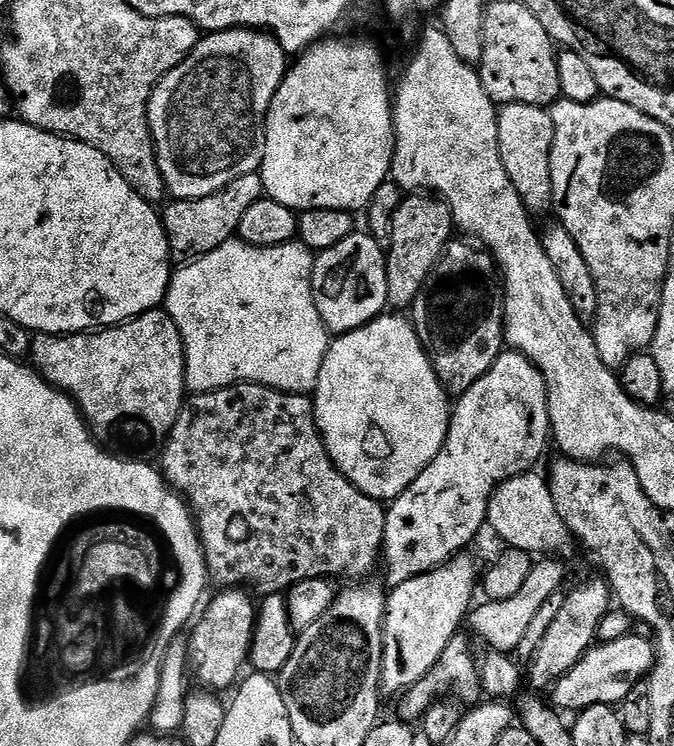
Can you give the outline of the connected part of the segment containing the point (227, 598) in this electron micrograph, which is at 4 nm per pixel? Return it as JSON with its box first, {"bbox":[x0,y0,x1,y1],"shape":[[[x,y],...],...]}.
{"bbox":[189,589,257,690],"shape":[[[225,589],[217,593],[212,602],[203,609],[197,619],[193,636],[189,637],[189,659],[203,687],[210,690],[226,688],[239,677],[241,666],[247,663],[249,646],[256,623],[257,607],[255,601],[243,589]]]}

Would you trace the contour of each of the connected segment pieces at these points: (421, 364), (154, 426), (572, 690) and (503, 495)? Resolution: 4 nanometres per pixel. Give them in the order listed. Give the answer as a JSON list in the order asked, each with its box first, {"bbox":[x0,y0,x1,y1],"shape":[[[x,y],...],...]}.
[{"bbox":[314,314,450,502],"shape":[[[381,314],[366,326],[337,335],[329,343],[314,393],[316,425],[334,466],[362,494],[381,502],[401,496],[444,448],[450,397],[442,386],[407,315]]]},{"bbox":[30,310,186,454],"shape":[[[164,310],[144,312],[127,324],[95,334],[37,335],[32,341],[30,360],[52,387],[59,388],[74,401],[97,441],[112,450],[133,448],[136,451],[133,453],[144,454],[140,452],[163,449],[164,441],[172,432],[174,422],[186,403],[182,334]]]},{"bbox":[553,634,658,712],"shape":[[[629,634],[614,642],[597,643],[587,650],[578,663],[555,683],[553,705],[560,710],[570,708],[581,712],[594,705],[619,705],[633,694],[636,683],[643,681],[652,671],[658,657],[651,639]]]},{"bbox":[487,470,570,554],"shape":[[[533,470],[531,472],[523,472],[520,476],[514,477],[513,480],[505,480],[502,484],[496,485],[496,490],[492,494],[492,499],[488,502],[488,518],[487,523],[490,525],[492,524],[492,528],[494,531],[497,532],[498,535],[501,536],[502,539],[505,540],[505,545],[508,548],[516,548],[520,552],[527,552],[529,554],[537,554],[536,552],[544,552],[540,554],[560,554],[556,552],[560,552],[563,550],[564,547],[567,546],[568,540],[570,541],[570,533],[568,527],[566,526],[566,522],[562,522],[562,518],[560,517],[560,511],[556,509],[556,503],[554,502],[554,498],[552,497],[552,492],[548,488],[547,479],[542,475],[539,476],[539,471]]]}]

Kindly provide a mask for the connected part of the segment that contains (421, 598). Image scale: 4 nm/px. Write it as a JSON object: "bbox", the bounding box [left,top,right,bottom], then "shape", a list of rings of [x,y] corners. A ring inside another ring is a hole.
{"bbox":[380,554,478,694],"shape":[[[457,554],[434,570],[395,585],[391,591],[384,602],[380,687],[385,693],[400,694],[414,687],[440,661],[446,646],[457,639],[456,631],[473,607],[472,595],[478,592],[476,564],[468,554]]]}

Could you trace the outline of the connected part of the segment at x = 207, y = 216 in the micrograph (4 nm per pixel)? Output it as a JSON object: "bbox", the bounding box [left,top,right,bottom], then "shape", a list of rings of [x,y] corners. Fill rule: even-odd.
{"bbox":[162,172,265,262],"shape":[[[251,172],[234,182],[220,192],[210,194],[197,200],[173,199],[172,205],[162,212],[164,233],[168,236],[168,251],[171,259],[176,262],[191,262],[200,256],[218,250],[227,240],[233,239],[239,233],[240,222],[246,210],[254,206],[254,202],[265,199],[264,183],[257,173]]]}

